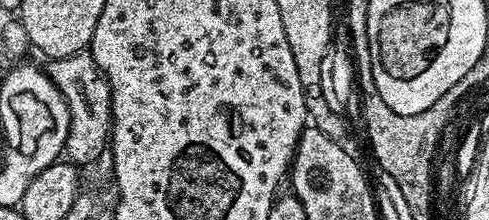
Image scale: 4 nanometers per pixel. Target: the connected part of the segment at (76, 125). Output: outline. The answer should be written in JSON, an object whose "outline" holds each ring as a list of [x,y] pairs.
{"outline":[[[88,50],[75,53],[71,57],[48,60],[47,74],[59,89],[59,93],[63,95],[63,101],[67,103],[69,110],[69,132],[63,152],[64,158],[78,165],[96,164],[100,153],[111,141],[113,114],[109,82],[95,65],[92,54]]]}

